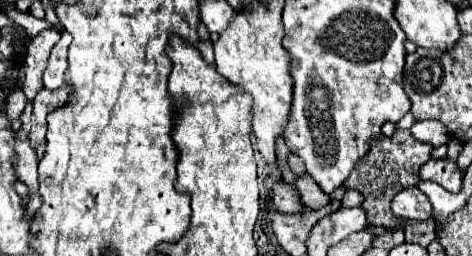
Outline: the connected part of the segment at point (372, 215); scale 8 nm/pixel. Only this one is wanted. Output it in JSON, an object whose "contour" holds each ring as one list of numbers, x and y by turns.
{"contour":[[395,130,393,136,383,136,379,144,371,144,371,152,367,152,367,156,363,156,359,164,355,164,351,176,343,182,343,186,363,194,365,200,361,208,367,212,367,220,371,226,393,228,395,224,403,224,403,218,391,212,391,200,403,188,419,184,419,168,431,158,431,150,431,144,415,140,409,130]]}

